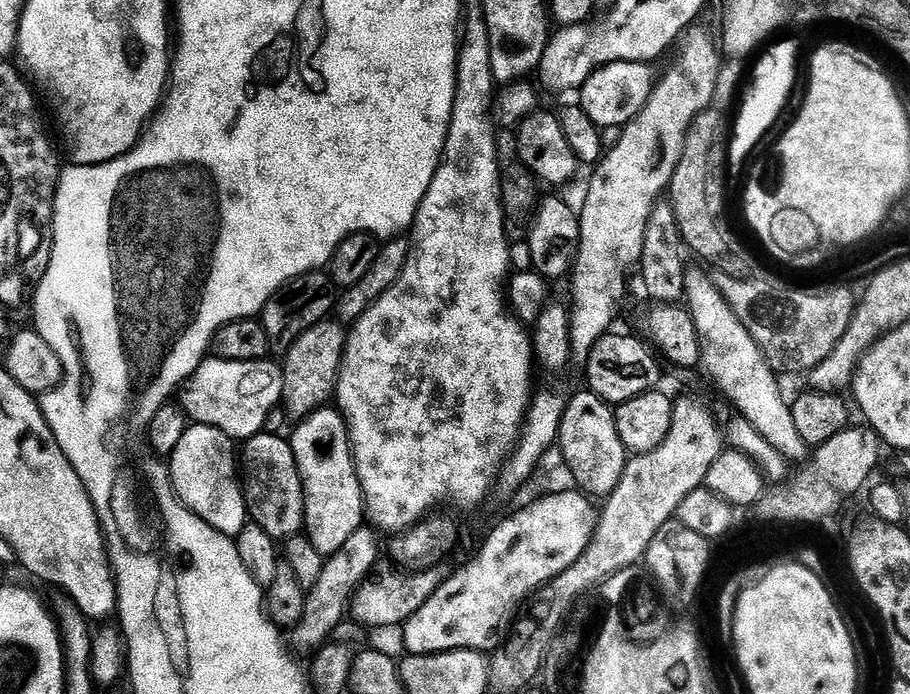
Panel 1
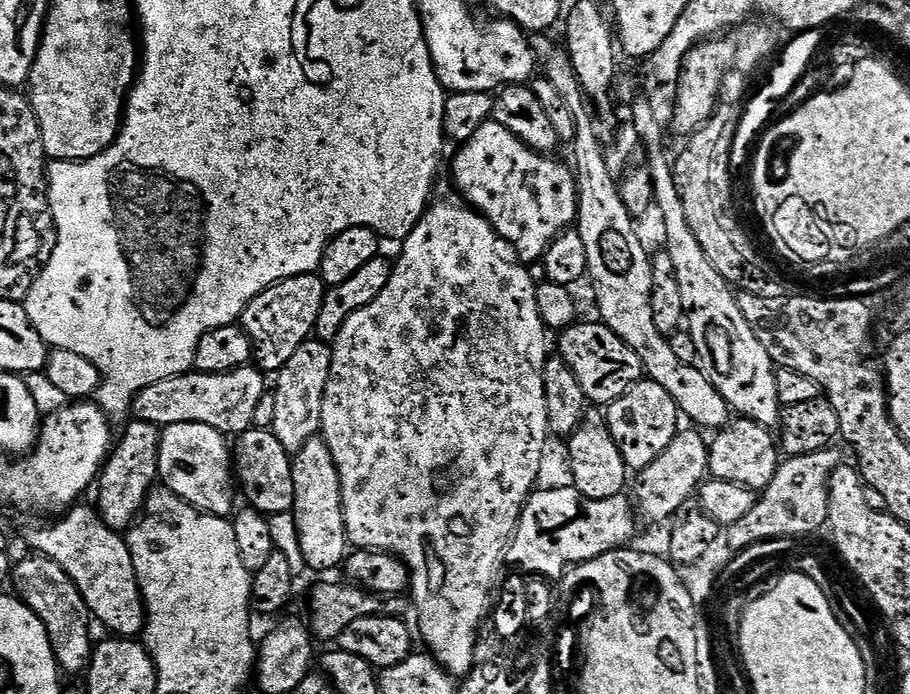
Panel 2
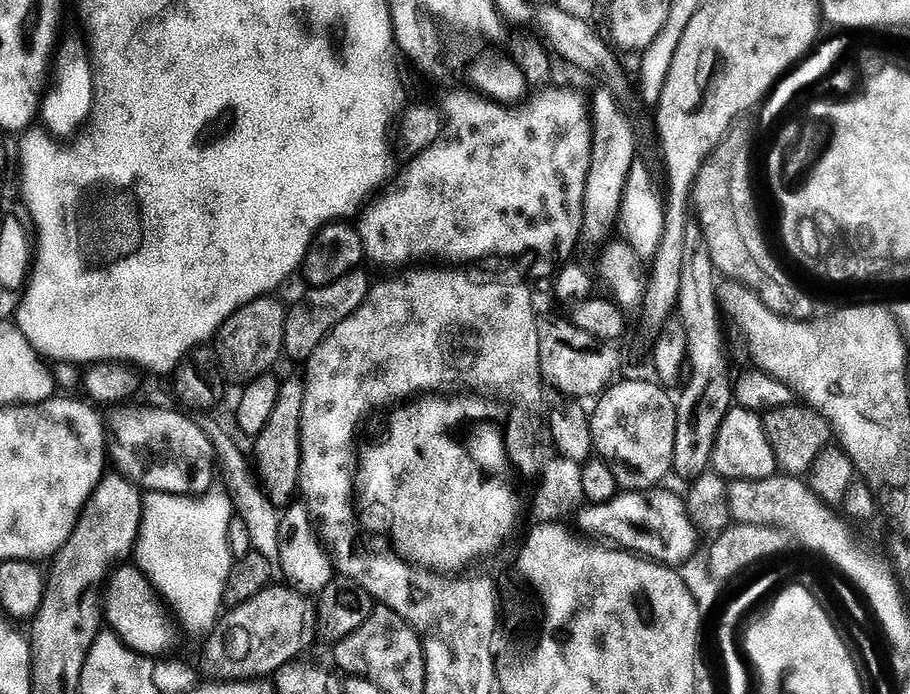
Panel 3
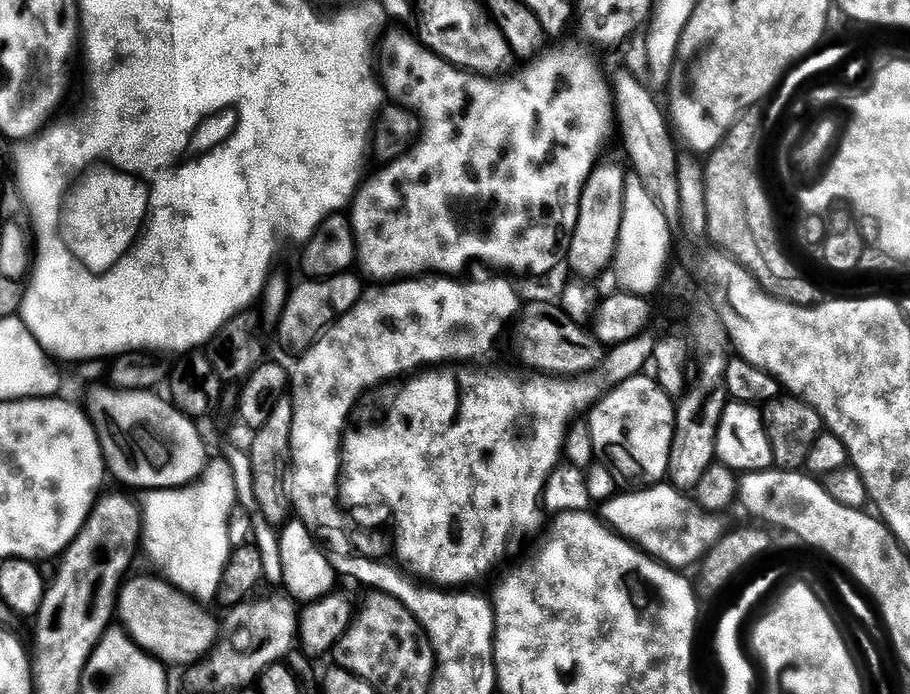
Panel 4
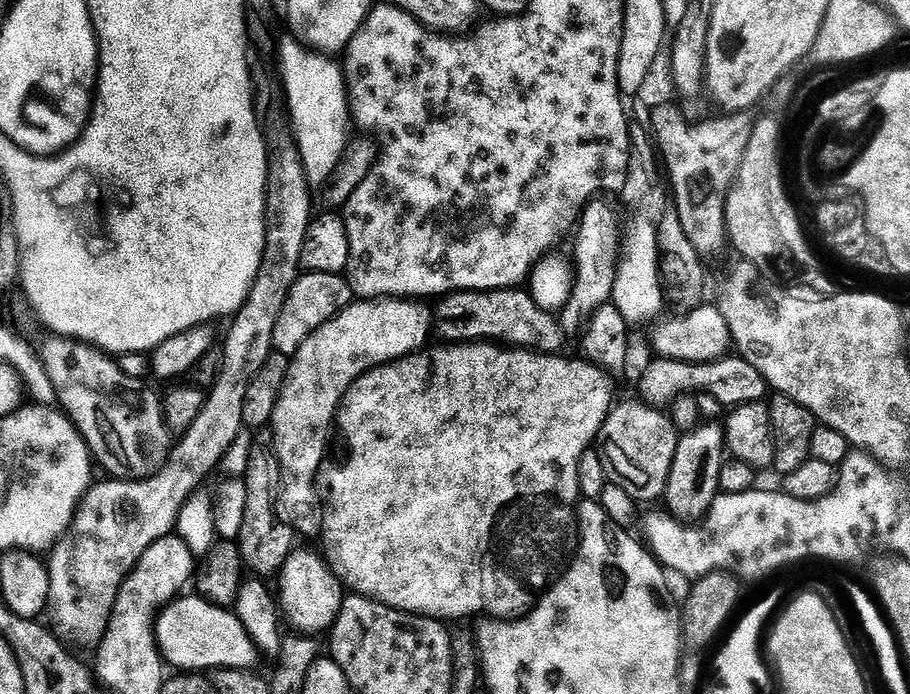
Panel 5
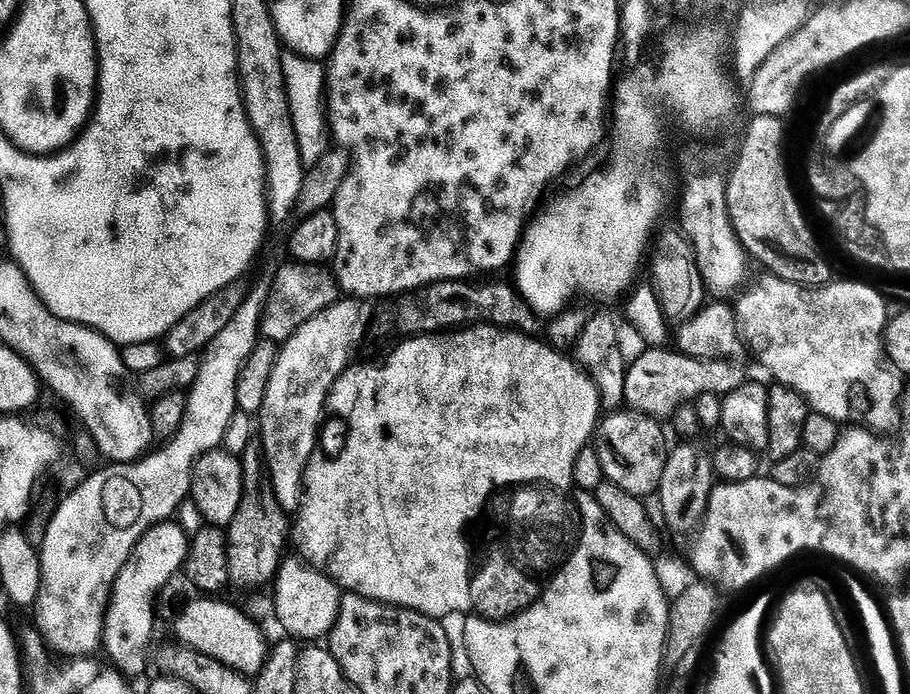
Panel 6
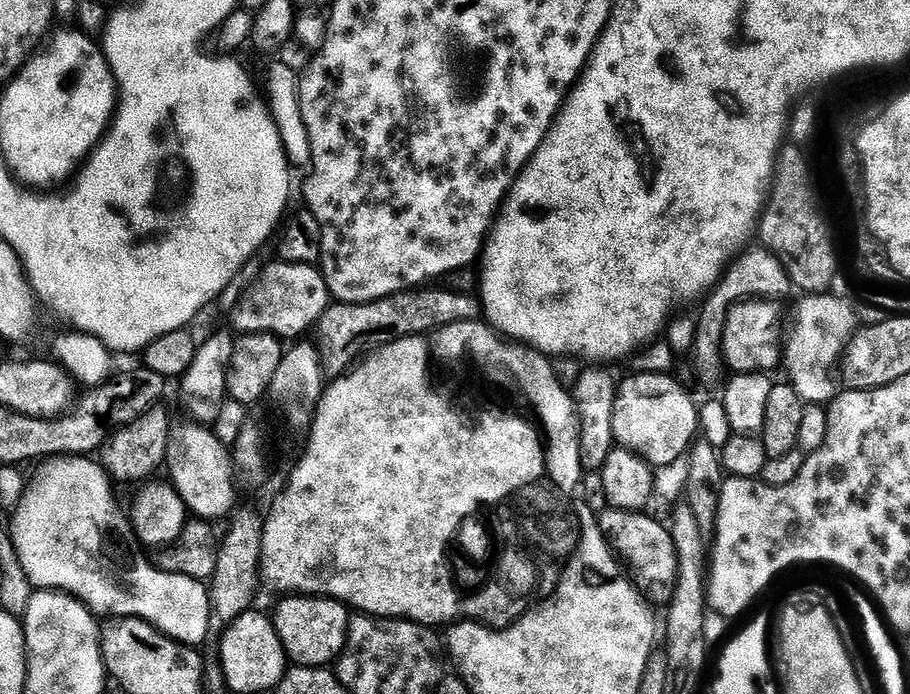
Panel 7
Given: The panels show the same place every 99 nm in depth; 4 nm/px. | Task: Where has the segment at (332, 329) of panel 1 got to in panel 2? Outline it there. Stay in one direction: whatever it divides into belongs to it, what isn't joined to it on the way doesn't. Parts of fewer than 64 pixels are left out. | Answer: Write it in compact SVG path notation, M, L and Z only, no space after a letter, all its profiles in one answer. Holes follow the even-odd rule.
M310 338L275 377L276 397L272 400L270 430L290 454L300 452L306 442L317 439L322 418L322 398L326 394L331 365L332 348L323 340Z

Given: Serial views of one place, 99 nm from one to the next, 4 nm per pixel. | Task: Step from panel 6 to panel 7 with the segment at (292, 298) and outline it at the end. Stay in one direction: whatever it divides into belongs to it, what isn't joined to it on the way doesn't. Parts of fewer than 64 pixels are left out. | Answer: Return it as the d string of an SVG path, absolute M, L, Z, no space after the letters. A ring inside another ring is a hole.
M275 263L263 265L260 276L249 285L235 308L231 309L231 327L237 333L269 332L281 338L300 336L307 328L315 329L324 311L330 307L328 287L319 267Z

